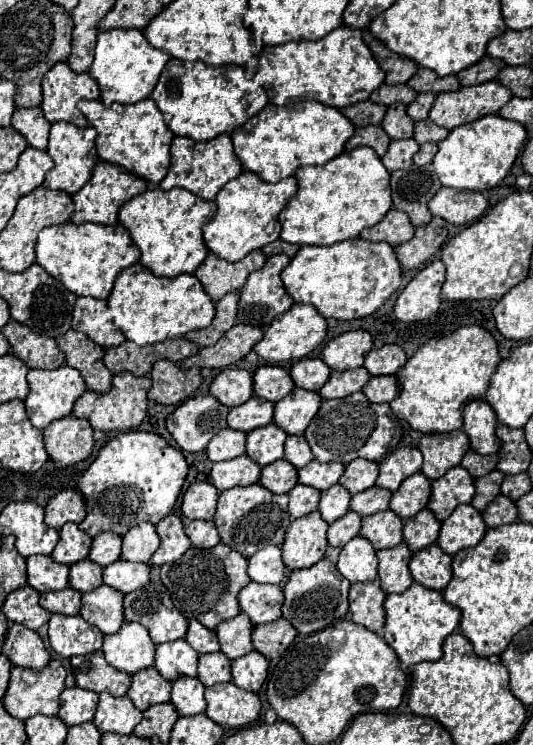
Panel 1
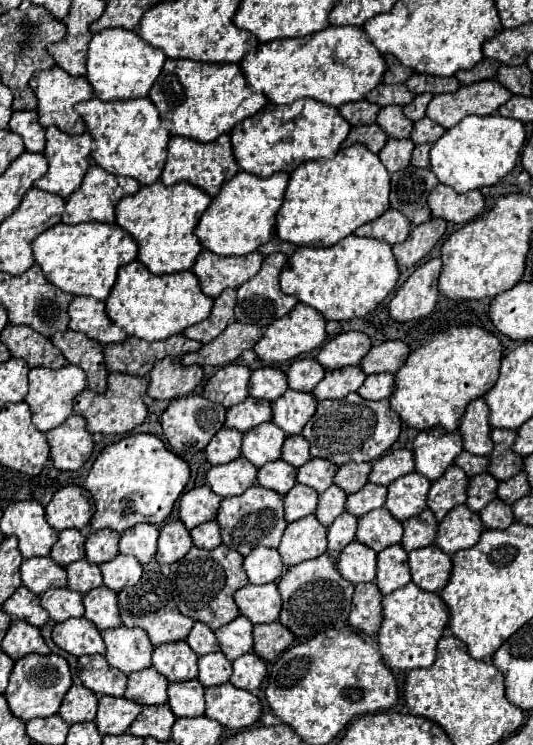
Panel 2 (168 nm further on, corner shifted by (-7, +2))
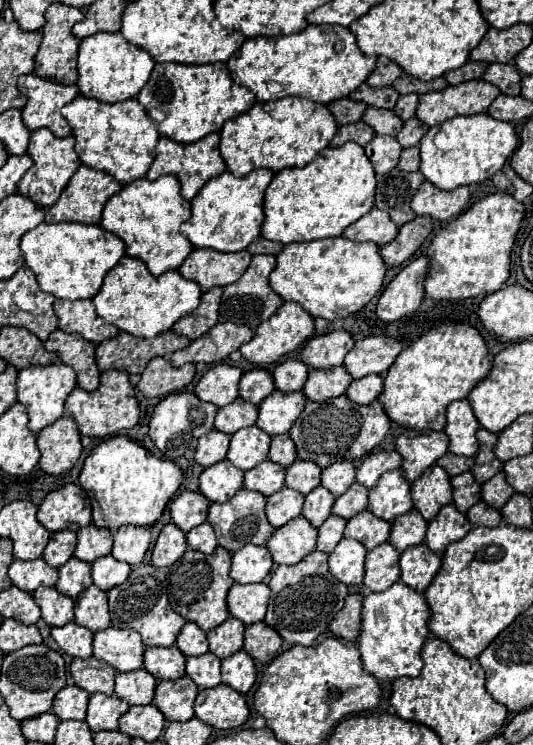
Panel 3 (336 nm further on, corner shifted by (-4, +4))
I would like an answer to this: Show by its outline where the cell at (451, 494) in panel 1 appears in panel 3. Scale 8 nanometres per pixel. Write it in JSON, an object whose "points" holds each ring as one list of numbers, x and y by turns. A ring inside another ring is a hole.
{"points":[[440,466,428,468,418,480,414,480,410,492,414,508,424,516,426,522,430,522,440,512,442,506,452,502,450,476]]}

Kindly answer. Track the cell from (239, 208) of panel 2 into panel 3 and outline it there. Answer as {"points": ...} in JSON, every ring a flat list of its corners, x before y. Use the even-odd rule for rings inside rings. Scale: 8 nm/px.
{"points":[[252,170,248,176,236,178,228,172,208,180,204,188,192,200,192,214,180,226,182,234,192,242,194,248,212,248,218,252,238,252,260,236,264,222,262,198,272,182,272,170]]}

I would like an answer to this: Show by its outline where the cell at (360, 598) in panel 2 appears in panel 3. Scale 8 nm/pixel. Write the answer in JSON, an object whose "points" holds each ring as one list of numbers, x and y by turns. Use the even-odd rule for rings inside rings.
{"points":[[360,594,348,596,344,608,328,624,328,630,338,638,344,638,348,642,356,642,356,638,360,634,360,606,362,606]]}

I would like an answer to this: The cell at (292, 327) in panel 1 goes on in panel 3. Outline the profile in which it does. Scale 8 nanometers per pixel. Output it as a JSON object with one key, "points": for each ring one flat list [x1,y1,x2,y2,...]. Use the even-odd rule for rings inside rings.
{"points":[[284,302,272,318,268,318,266,322,262,322,256,328,254,338,250,342,246,342,246,344,240,346,240,352,242,352,242,356,248,362,252,362,256,366,268,366,268,364,278,362,282,356,290,354,292,350,296,350,312,334,314,334,314,320,312,320,312,316,300,304,296,304,296,302]]}

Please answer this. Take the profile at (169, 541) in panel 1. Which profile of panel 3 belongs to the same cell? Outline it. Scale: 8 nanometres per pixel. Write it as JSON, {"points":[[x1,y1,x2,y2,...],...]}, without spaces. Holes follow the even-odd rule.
{"points":[[166,524,154,544,152,550,152,564,158,568,164,566,172,566,184,552,186,552,188,544,186,544,186,534,174,526,174,524]]}

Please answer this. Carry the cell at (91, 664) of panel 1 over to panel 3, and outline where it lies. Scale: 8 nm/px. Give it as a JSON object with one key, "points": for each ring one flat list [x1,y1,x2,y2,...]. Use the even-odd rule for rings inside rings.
{"points":[[94,656,82,660,82,658,74,658,72,666,70,666,72,678,76,682,78,688,96,694,102,692,106,696,114,694,114,670,112,666,108,666,108,662,98,660]]}

